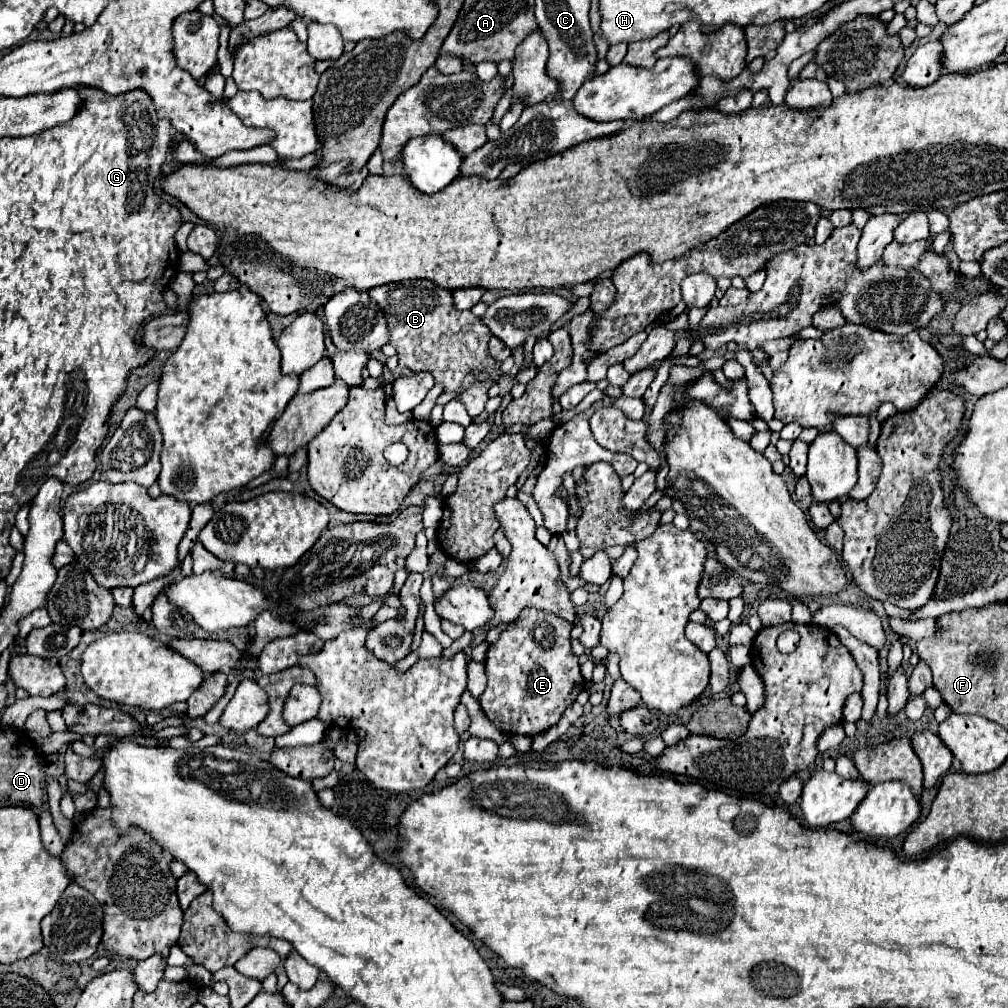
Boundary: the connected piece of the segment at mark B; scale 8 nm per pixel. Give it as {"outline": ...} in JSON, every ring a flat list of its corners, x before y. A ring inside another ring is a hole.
{"outline":[[415,279,415,281,401,281,393,285,379,285,369,291,369,297,383,309,387,327,391,333,391,343,399,351,399,367,407,367,411,371,429,371,437,383,445,385,445,391,457,391,463,383,467,373,479,375,483,369,491,375,491,381,475,385,465,391,459,401,467,407,469,417,479,417,487,403,487,389,499,381,499,361,489,359,487,341,491,339,489,329,477,319,471,311,459,311,453,305,451,291,437,287,433,281],[471,331,471,353,453,353,451,341,459,333]]}

